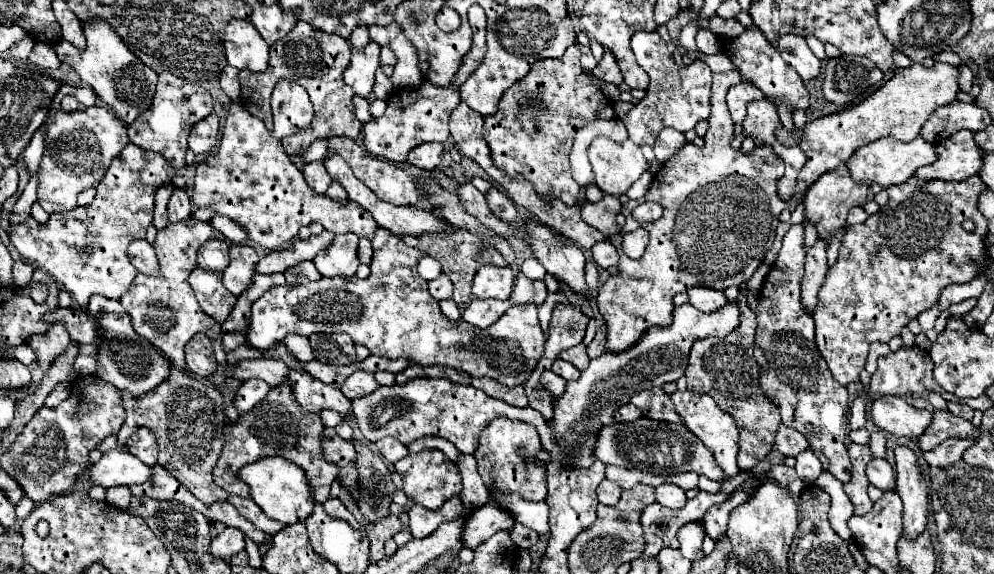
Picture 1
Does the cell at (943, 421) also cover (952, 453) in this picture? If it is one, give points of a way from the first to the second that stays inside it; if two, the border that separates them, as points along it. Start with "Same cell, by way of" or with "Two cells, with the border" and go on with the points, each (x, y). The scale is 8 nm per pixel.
Two cells, with the border (924, 452), (933, 451), (936, 447), (938, 447), (938, 445), (941, 445), (942, 443), (944, 443), (944, 441), (947, 441), (951, 438), (975, 440)

